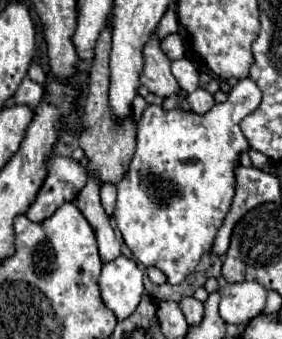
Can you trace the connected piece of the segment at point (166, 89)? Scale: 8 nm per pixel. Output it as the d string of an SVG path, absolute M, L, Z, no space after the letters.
M155 33L151 35L151 41L145 45L145 69L141 75L141 83L151 93L163 99L175 95L181 89L171 73L171 61L161 51L159 39L155 37Z

